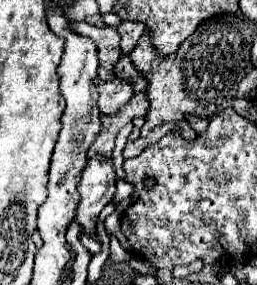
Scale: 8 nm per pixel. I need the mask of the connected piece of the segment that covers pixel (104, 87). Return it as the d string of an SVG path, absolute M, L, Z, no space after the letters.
M113 79L113 81L101 81L99 85L99 113L103 115L113 115L123 107L131 97L133 97L133 85L123 79Z

